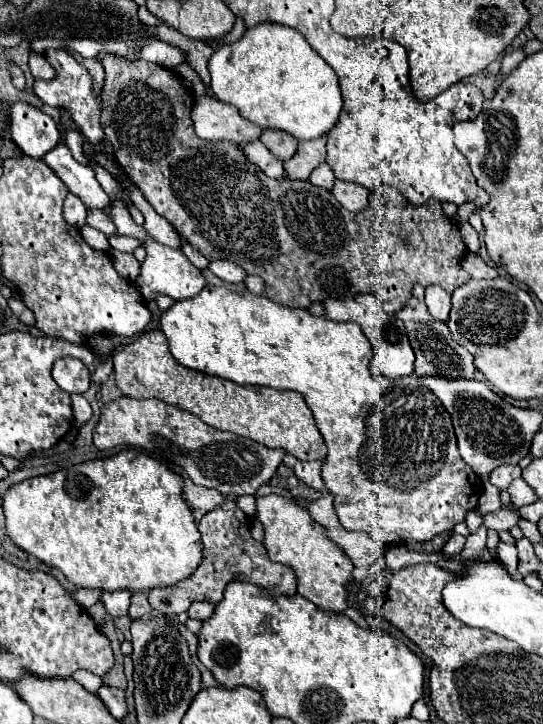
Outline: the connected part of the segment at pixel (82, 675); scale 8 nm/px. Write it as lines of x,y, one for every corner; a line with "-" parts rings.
77,670
77,672
73,672
73,680
77,680
85,690
89,690
89,692
97,692
99,690
99,686
103,684
103,680
101,680
101,676
97,676
97,674
93,674
93,672
87,672
87,670

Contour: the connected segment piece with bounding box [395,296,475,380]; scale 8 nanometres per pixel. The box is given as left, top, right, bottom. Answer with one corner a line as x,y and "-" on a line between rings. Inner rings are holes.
411,296
405,304
403,310
395,312
395,318
401,318
405,322
407,328
407,336
411,340
411,348
415,352
415,374
417,376
443,376
443,378
451,378
451,380
459,380
459,378
473,378
475,376
475,366
473,366
473,356
461,348
445,322
433,320
433,316
429,316
425,302
417,300
415,296

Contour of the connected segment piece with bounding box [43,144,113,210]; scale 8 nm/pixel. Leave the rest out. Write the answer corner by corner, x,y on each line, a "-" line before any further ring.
59,144
51,152
47,152
43,162
65,182
69,192
75,194
85,204
85,208
111,208
113,200
97,182
95,172
89,166
77,164
65,144

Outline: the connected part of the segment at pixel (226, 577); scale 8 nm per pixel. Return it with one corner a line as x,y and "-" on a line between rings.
225,500
211,512
207,512
201,522
199,522
199,532
203,540
203,560
197,566
197,570
181,580
175,586
169,588
155,588
149,592
149,602
155,610
175,616
181,614
189,608
191,602
195,600
207,600
217,604
223,598
223,590
231,580
243,580
243,582
253,582
257,586
263,586
265,590
273,594
285,594
285,596
295,596
297,594
297,582
289,566
271,562
263,544
257,544
249,528
245,526
245,516
239,514
241,508
235,504
235,500

